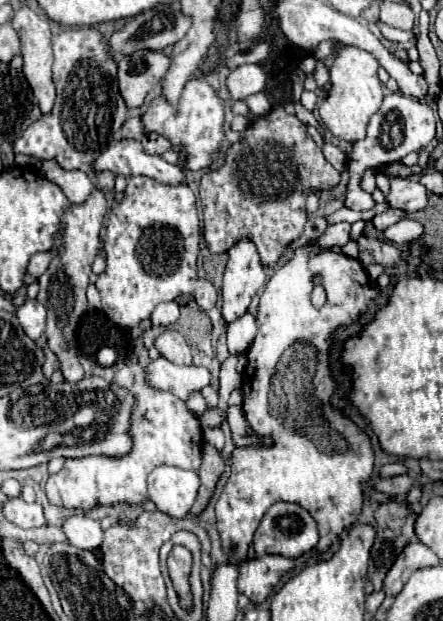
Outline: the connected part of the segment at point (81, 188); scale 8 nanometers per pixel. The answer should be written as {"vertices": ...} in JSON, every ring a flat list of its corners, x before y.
{"vertices":[[45,161,41,171,43,171,47,181,59,185,65,191,67,199,73,205,85,203,87,197,91,195,91,191,95,189,93,181,83,171,65,171,57,163,53,163,53,161]]}

